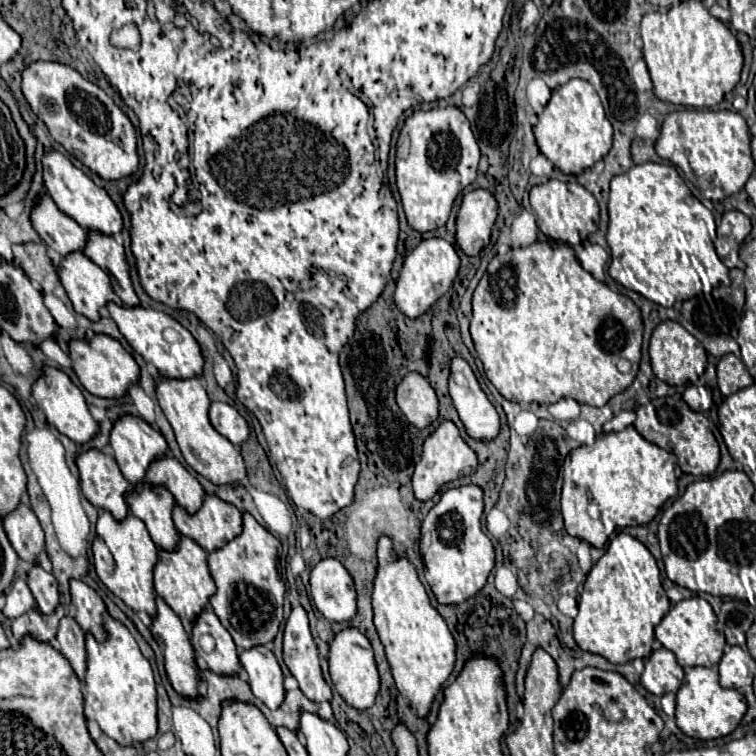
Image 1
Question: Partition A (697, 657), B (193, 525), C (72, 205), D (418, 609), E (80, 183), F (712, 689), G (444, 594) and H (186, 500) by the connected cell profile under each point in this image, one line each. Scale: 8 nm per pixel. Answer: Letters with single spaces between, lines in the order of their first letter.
A
B
C E
D
F
G
H

